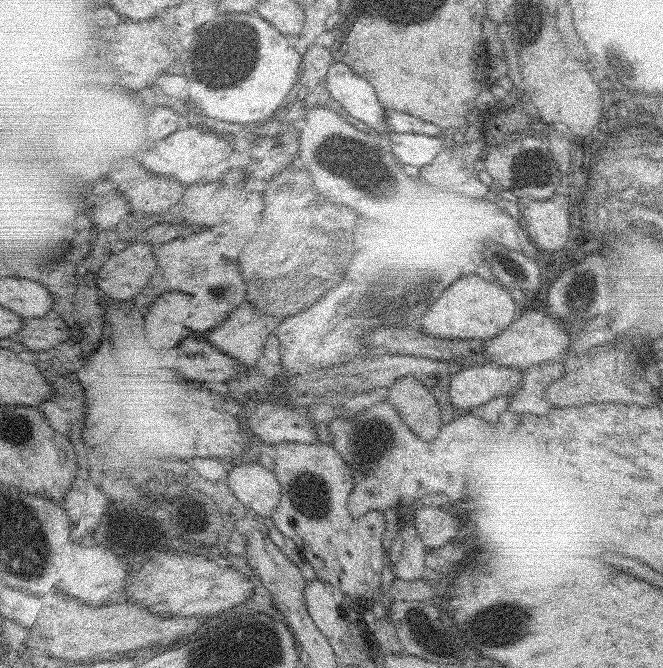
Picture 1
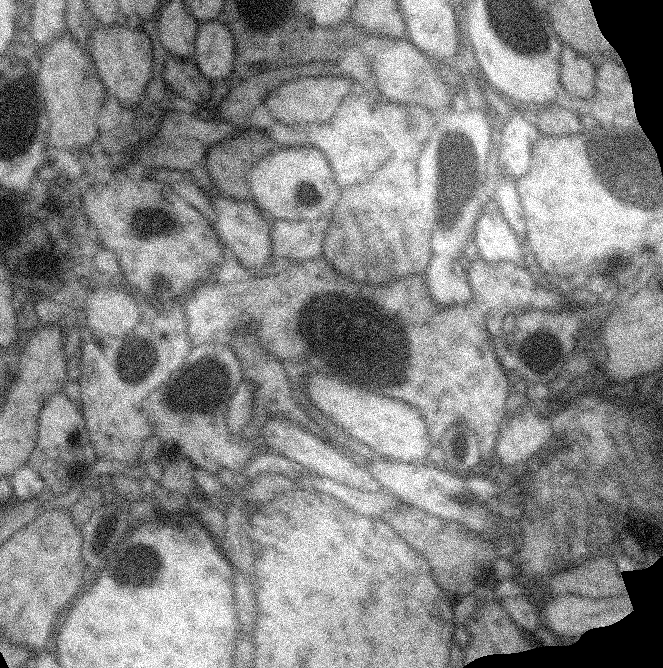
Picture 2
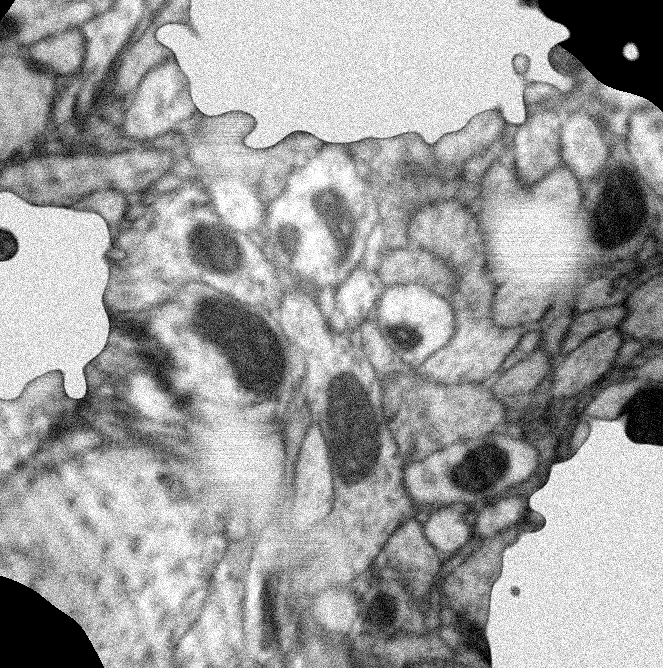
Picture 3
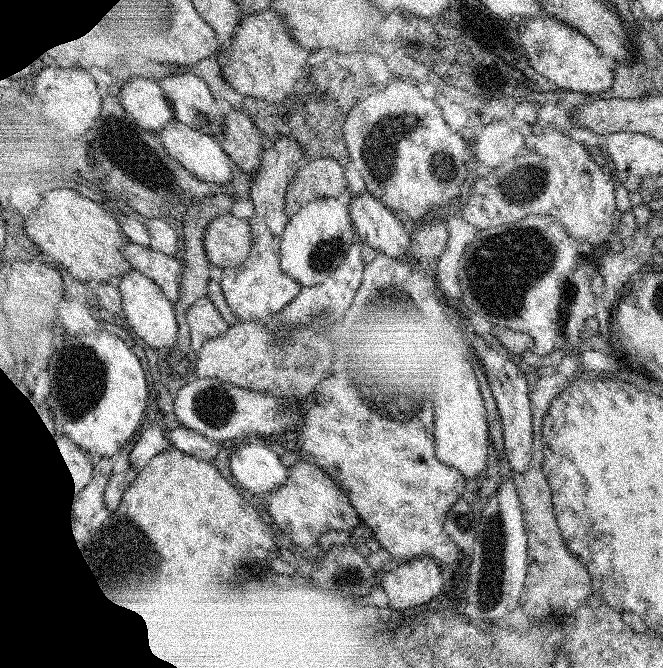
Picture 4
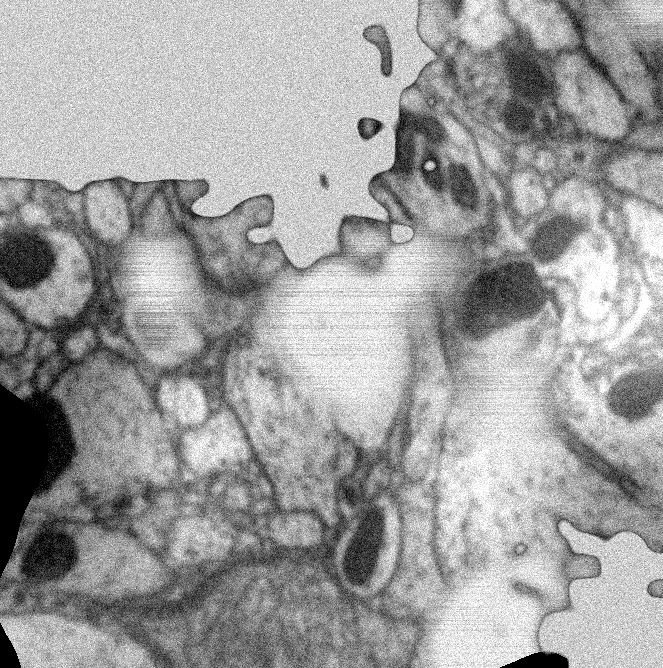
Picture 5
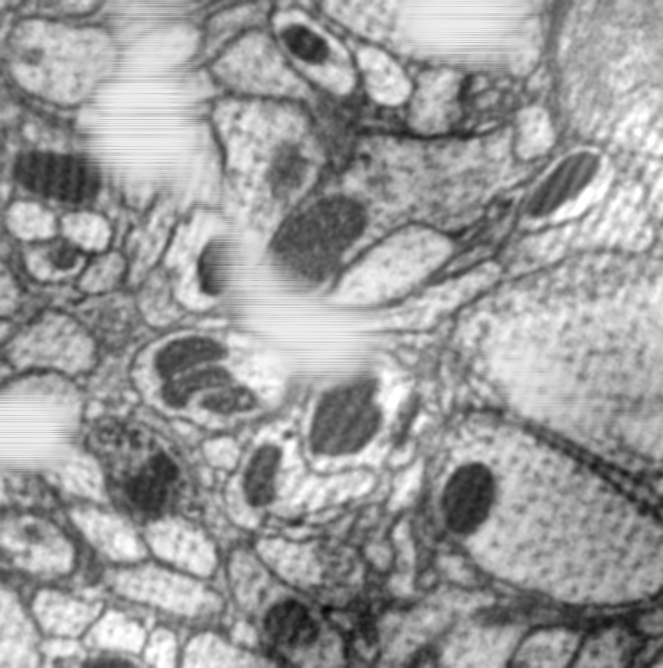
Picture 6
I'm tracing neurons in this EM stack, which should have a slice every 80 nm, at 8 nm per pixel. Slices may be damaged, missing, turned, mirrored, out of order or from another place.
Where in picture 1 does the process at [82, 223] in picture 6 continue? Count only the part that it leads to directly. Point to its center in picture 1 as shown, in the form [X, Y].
[27, 298]

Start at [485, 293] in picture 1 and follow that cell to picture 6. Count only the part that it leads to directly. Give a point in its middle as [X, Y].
[388, 273]

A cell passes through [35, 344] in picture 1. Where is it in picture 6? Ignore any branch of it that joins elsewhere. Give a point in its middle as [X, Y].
[105, 274]

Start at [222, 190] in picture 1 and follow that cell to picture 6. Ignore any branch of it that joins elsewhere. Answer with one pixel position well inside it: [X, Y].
[197, 88]

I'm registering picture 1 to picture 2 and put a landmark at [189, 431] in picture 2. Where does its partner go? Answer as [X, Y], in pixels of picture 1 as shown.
[403, 486]

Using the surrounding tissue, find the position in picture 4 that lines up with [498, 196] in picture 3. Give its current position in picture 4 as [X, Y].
[234, 135]

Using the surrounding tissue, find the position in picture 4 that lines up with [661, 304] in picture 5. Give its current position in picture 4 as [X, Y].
[662, 208]

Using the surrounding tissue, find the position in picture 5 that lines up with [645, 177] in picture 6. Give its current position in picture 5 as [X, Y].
[385, 629]

